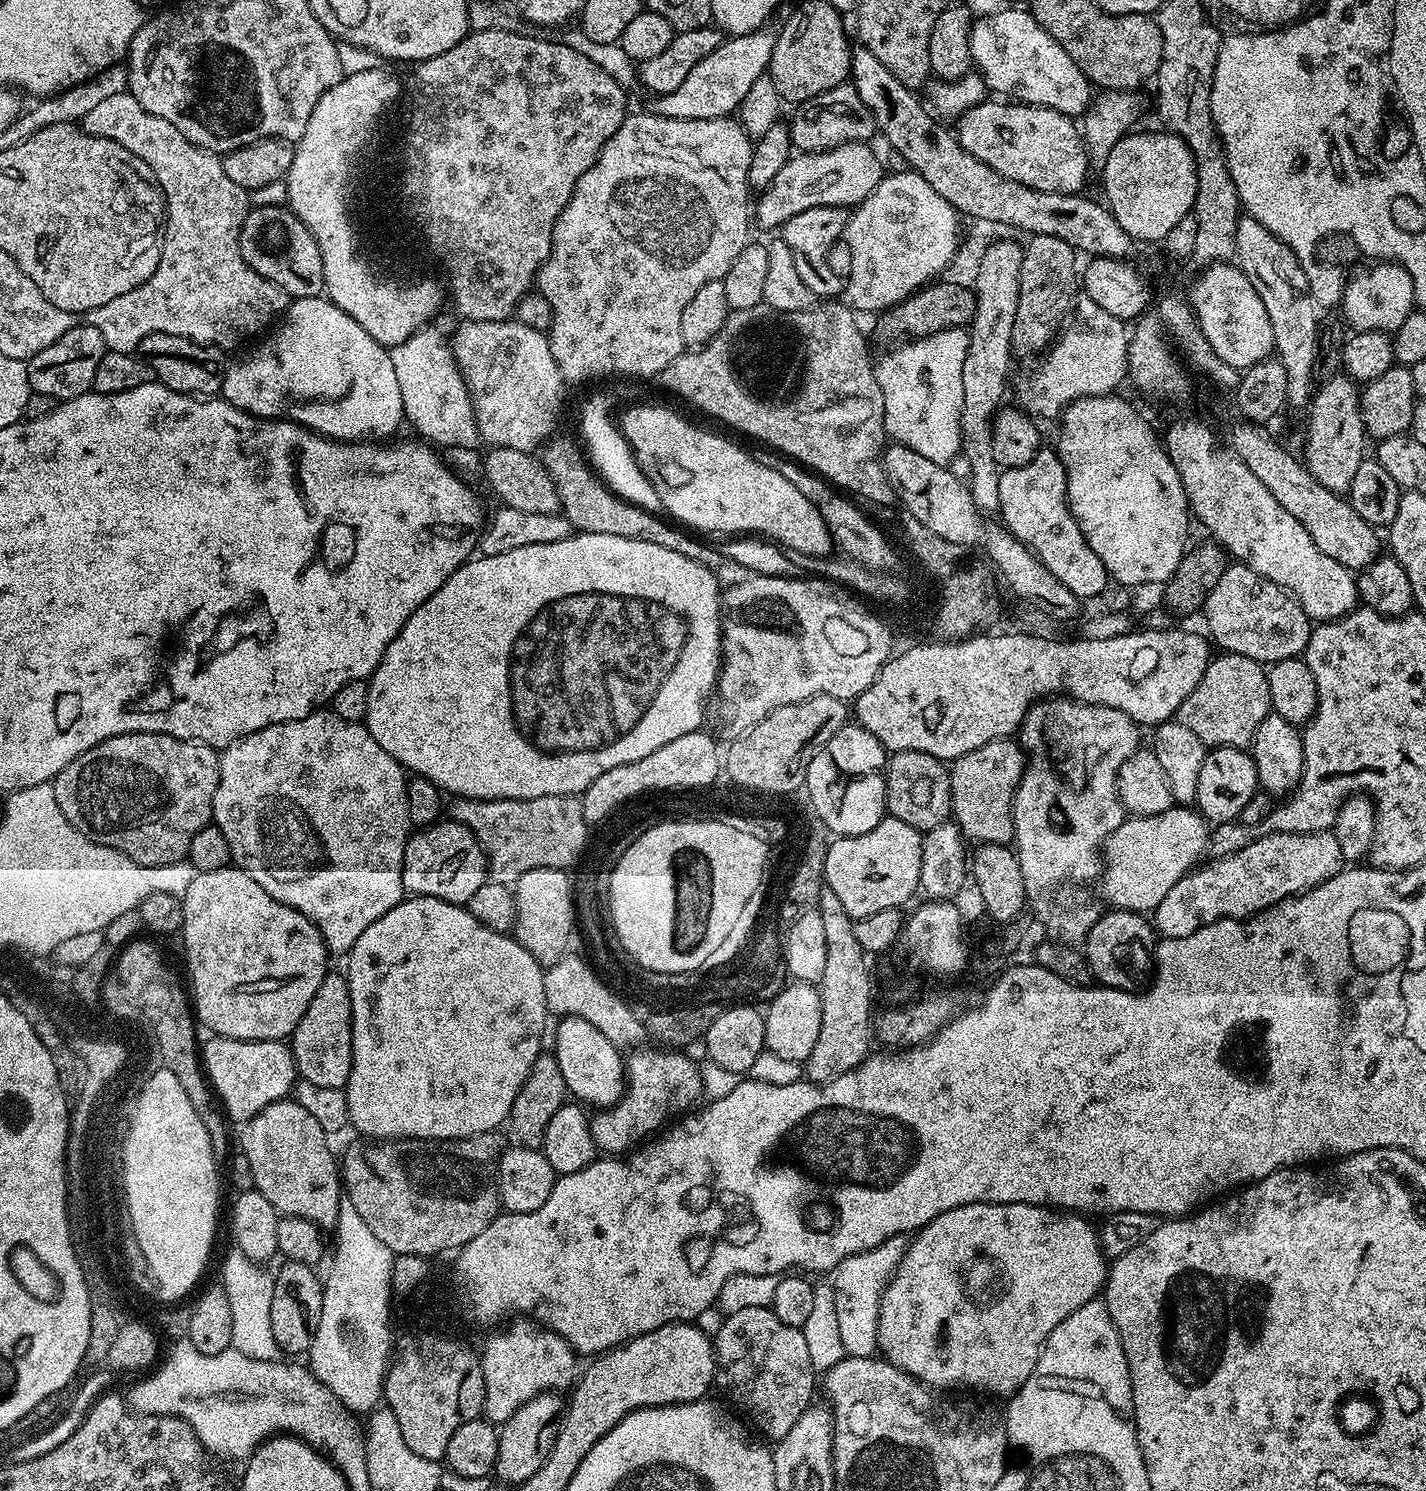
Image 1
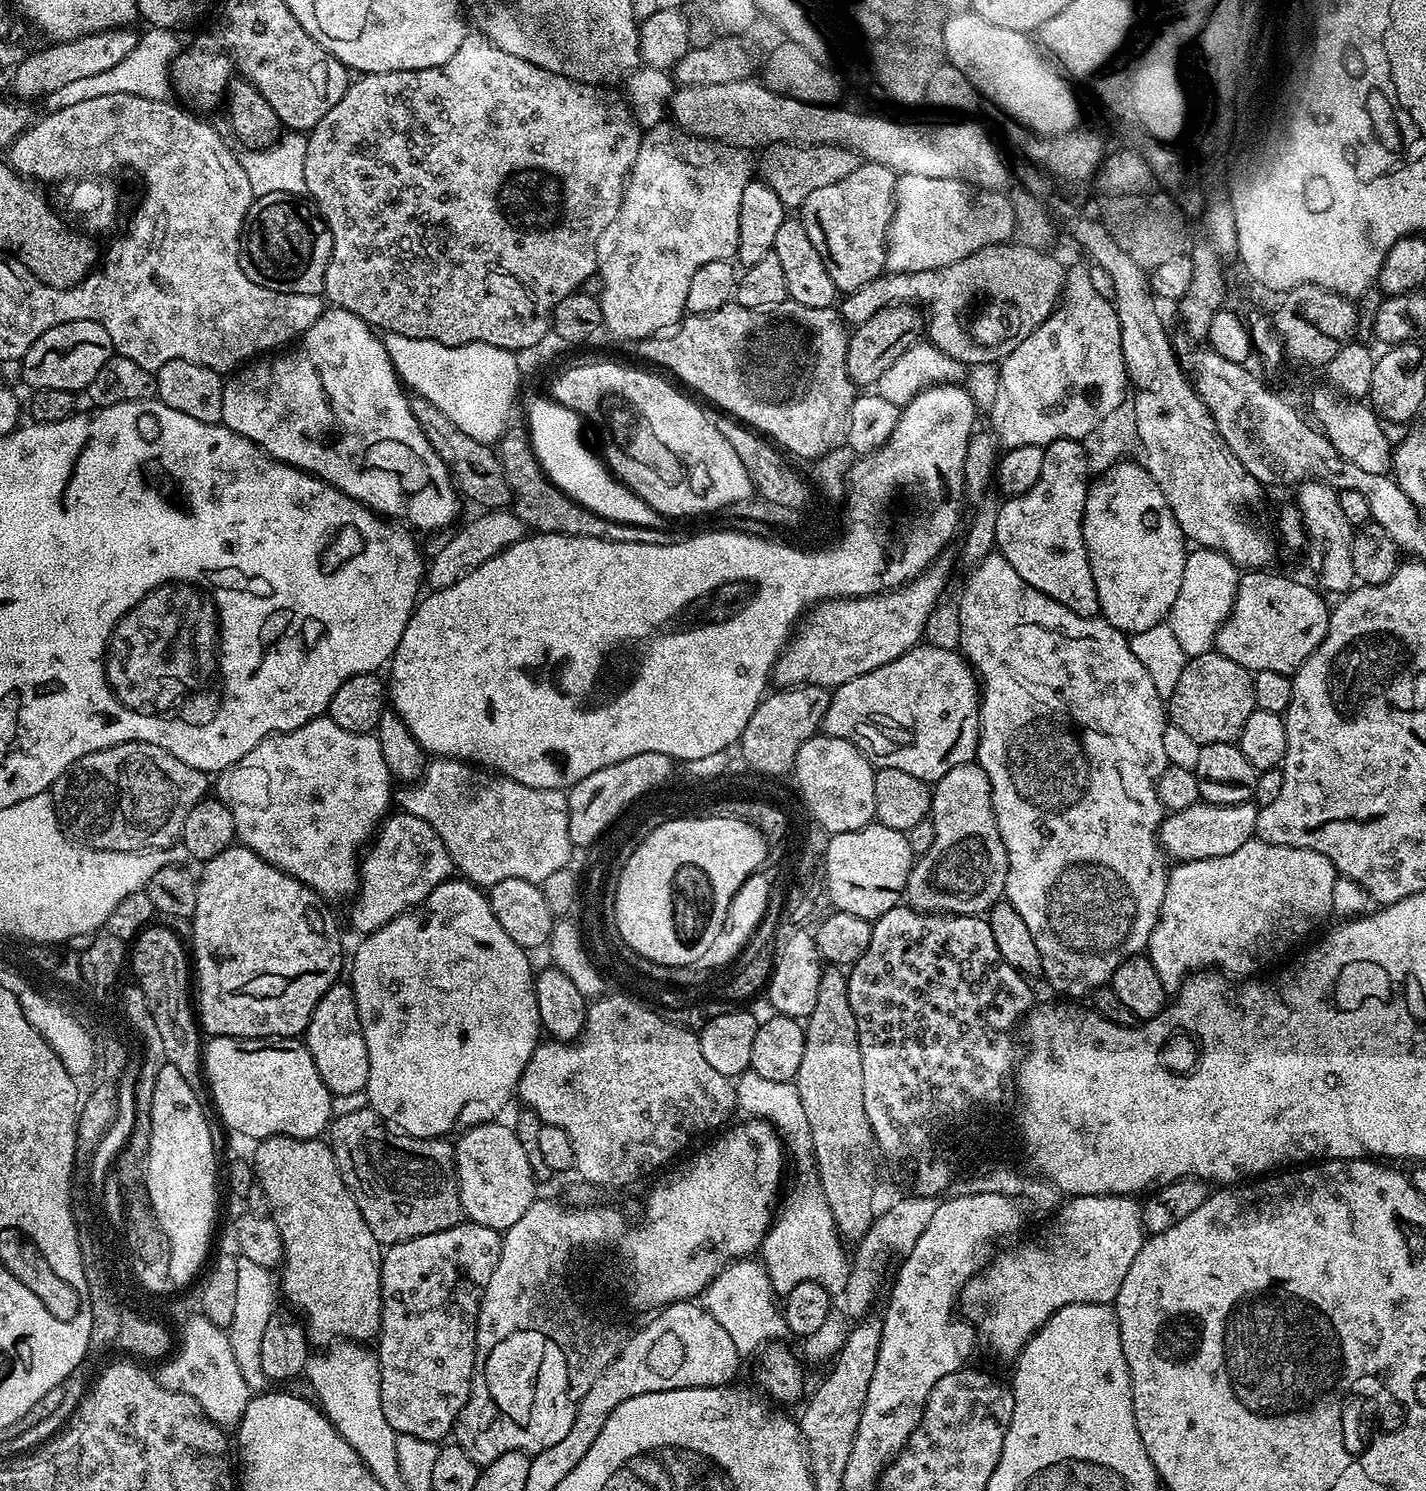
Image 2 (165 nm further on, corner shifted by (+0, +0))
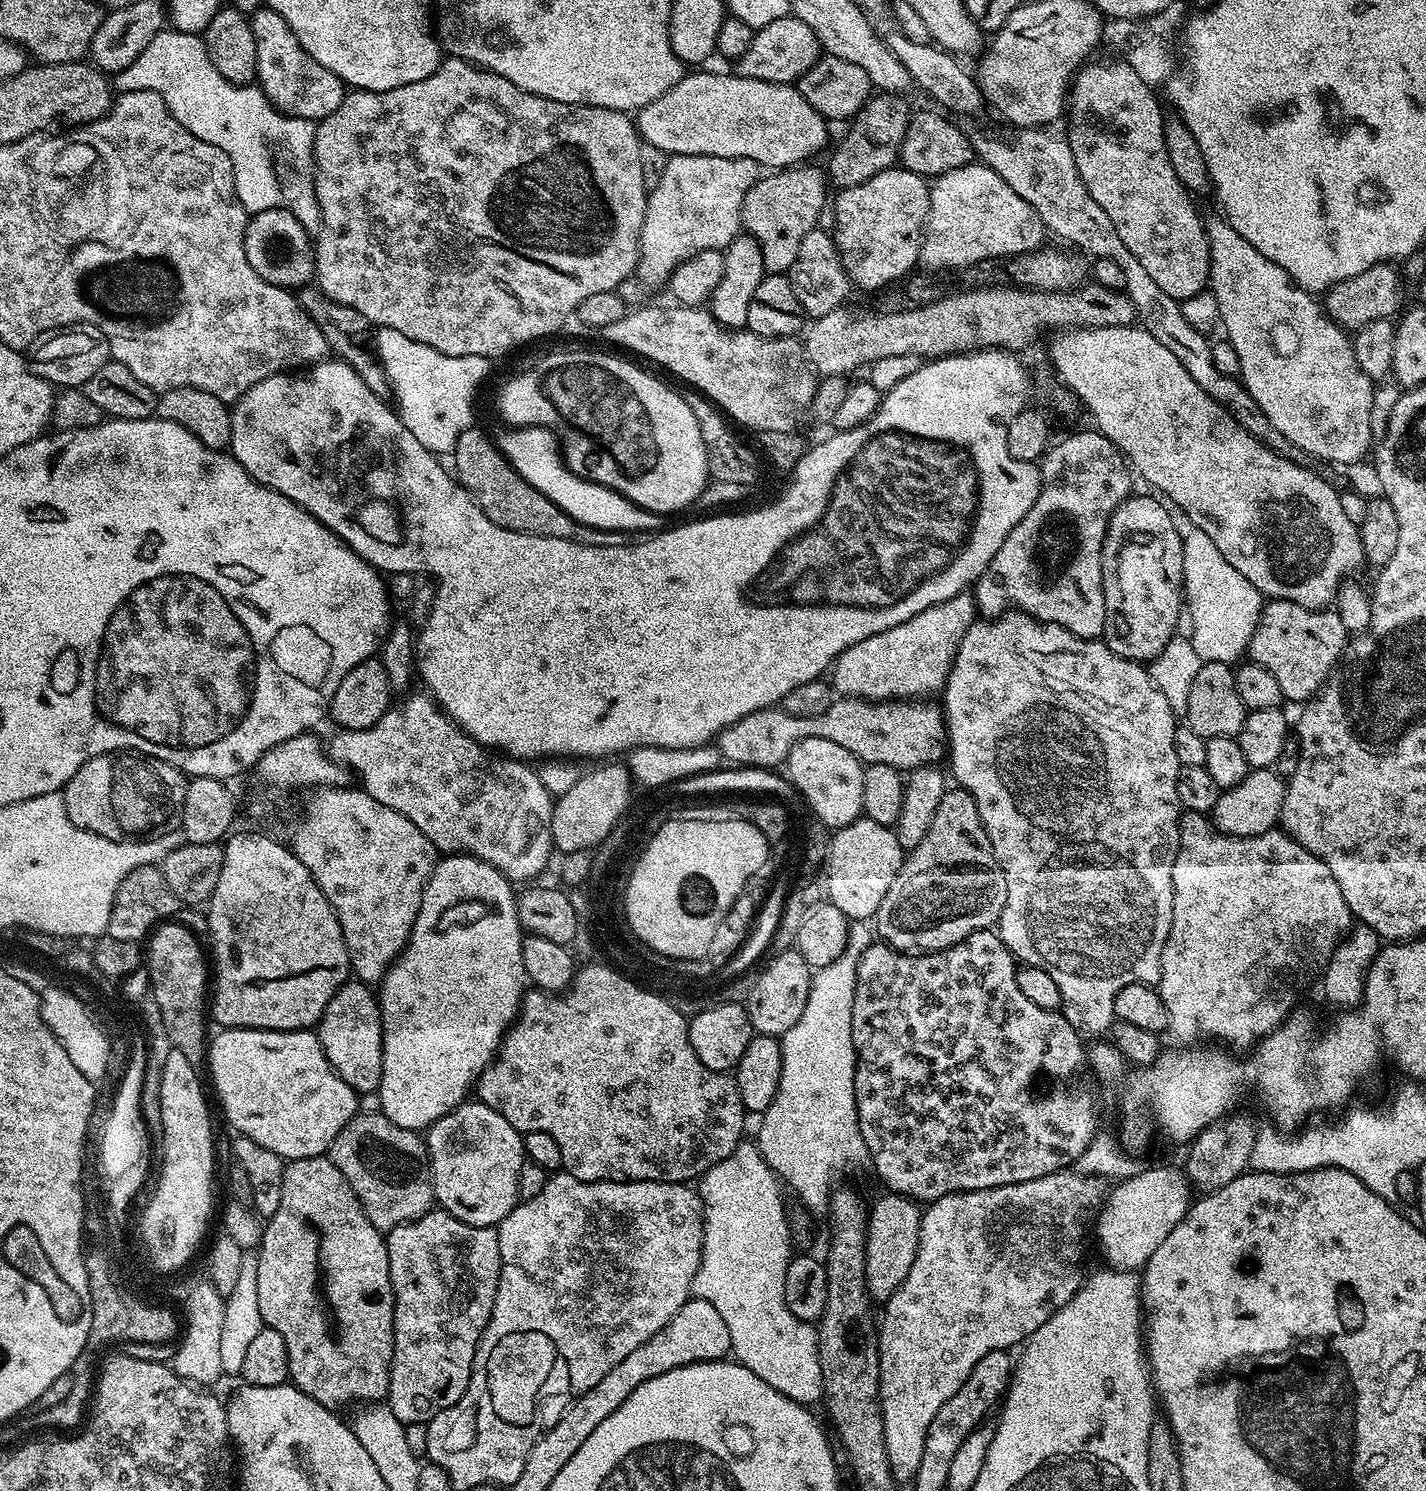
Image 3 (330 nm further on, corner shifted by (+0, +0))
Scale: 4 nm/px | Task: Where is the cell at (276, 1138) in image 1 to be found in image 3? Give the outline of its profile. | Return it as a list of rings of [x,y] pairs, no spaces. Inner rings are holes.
[[[327,1155],[311,1156],[301,1160],[290,1160],[285,1163],[282,1174],[282,1200],[278,1202],[278,1210],[267,1217],[262,1228],[260,1247],[255,1257],[258,1270],[258,1314],[262,1314],[265,1328],[278,1330],[286,1342],[288,1351],[288,1374],[291,1383],[299,1392],[304,1392],[318,1403],[333,1410],[339,1409],[339,1404],[360,1402],[380,1402],[388,1395],[390,1382],[390,1366],[394,1354],[394,1290],[390,1282],[390,1262],[388,1261],[388,1241],[385,1233],[378,1229],[366,1218],[364,1207],[358,1202],[354,1190],[350,1190],[350,1182],[342,1178],[342,1170],[334,1166]]]

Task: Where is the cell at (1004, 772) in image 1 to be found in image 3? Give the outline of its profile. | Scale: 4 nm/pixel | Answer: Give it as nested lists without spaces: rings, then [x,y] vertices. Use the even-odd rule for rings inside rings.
[[[956,786],[945,791],[944,797],[938,802],[938,810],[934,810],[934,819],[930,821],[930,830],[926,830],[926,838],[922,838],[922,842],[918,842],[918,846],[914,846],[904,857],[904,864],[898,870],[898,874],[894,878],[894,882],[890,886],[890,890],[886,890],[886,898],[882,898],[882,906],[876,911],[874,917],[874,932],[883,943],[895,948],[898,952],[911,952],[919,954],[922,952],[937,952],[943,948],[954,946],[958,942],[962,942],[970,934],[975,932],[983,932],[991,929],[997,923],[1002,914],[1002,910],[1006,906],[1006,878],[1004,871],[1000,869],[1000,863],[996,861],[996,856],[992,853],[990,846],[990,838],[984,829],[982,818],[978,814],[978,806],[974,802],[974,798],[963,788]]]

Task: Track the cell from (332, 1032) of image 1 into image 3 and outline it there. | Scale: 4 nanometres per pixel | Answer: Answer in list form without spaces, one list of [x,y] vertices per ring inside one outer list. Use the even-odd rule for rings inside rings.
[[[349,979],[326,1002],[326,1010],[320,1015],[318,1025],[320,1045],[330,1062],[330,1066],[357,1094],[375,1092],[379,1089],[382,1078],[382,1026],[380,1025],[380,1008],[377,997],[369,985],[355,979]]]

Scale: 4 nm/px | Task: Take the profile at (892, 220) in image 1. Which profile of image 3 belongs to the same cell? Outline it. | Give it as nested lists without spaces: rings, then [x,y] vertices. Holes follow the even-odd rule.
[[[973,162],[935,177],[930,191],[932,210],[922,229],[918,261],[921,269],[944,272],[947,268],[968,268],[999,256],[1011,258],[1035,252],[1046,237],[1038,214],[982,163]]]

